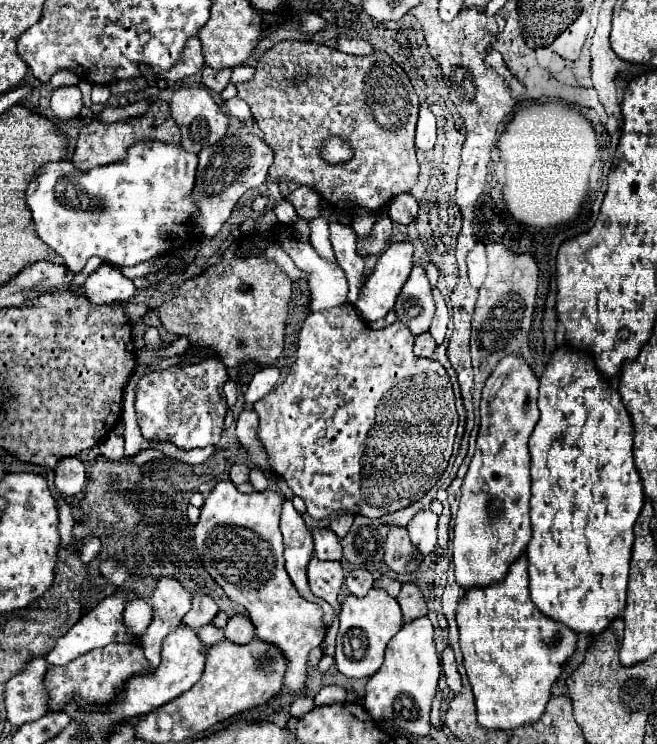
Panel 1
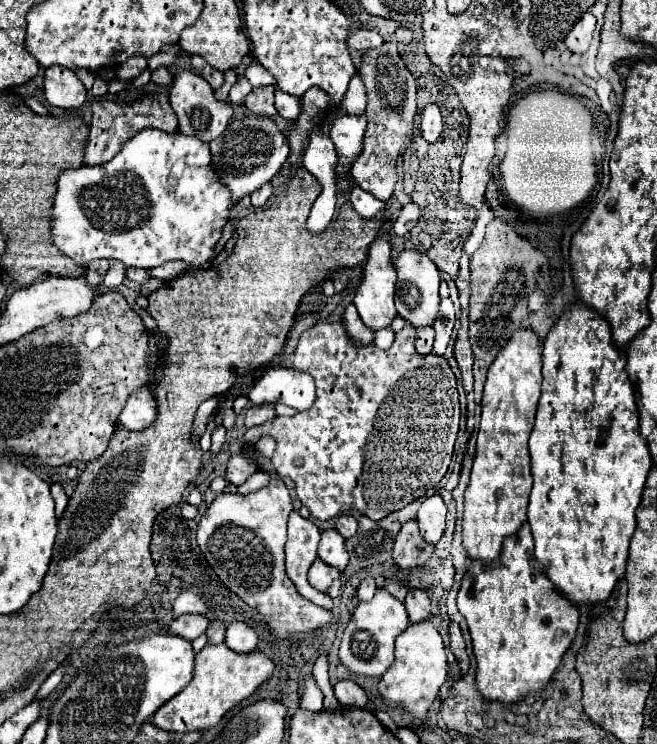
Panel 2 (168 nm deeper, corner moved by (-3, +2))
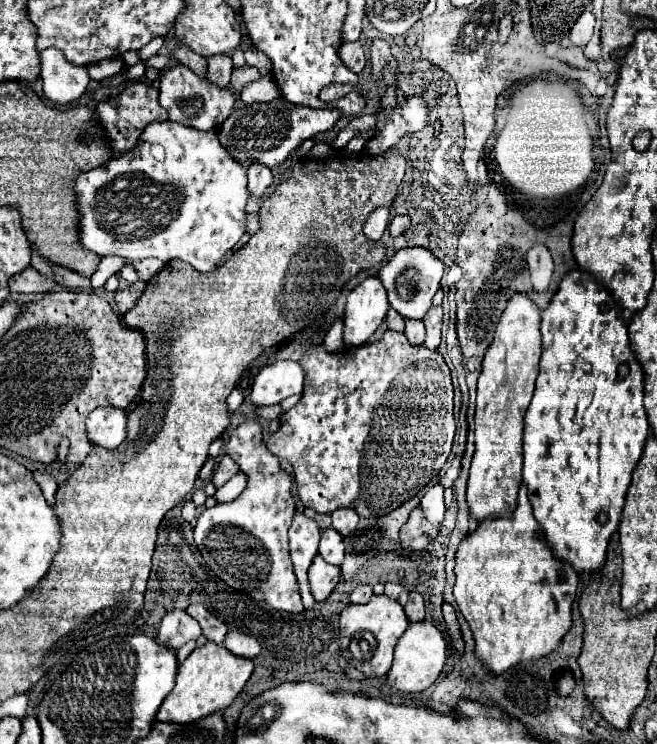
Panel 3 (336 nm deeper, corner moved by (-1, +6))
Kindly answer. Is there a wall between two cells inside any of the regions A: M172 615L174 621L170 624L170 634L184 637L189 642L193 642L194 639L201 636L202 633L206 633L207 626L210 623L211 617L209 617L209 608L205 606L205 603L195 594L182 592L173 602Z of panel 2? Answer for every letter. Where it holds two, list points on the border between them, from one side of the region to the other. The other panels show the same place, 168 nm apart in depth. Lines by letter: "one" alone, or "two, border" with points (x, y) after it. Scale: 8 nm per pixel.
A: two, border (208, 615), (193, 612), (180, 614), (174, 618)

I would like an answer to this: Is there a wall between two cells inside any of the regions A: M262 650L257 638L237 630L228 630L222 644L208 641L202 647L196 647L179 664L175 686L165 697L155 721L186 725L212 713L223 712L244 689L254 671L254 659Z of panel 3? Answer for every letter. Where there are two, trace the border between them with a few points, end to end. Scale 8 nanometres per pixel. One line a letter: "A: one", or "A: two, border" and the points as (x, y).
A: two, border (221, 644), (230, 652), (253, 660)

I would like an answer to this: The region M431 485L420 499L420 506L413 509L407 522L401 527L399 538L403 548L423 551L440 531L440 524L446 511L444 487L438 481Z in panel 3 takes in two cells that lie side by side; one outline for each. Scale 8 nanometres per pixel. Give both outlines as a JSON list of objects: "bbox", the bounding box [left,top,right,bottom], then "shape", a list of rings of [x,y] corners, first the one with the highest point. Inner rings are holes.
[{"bbox":[420,481,446,525],"shape":[[[438,481],[433,482],[431,485],[422,499],[420,499],[420,506],[426,520],[437,525],[443,521],[446,511],[446,505],[443,499],[444,487]]]},{"bbox":[399,506,440,551],"shape":[[[417,506],[401,527],[399,533],[401,545],[412,551],[423,551],[436,538],[439,529],[440,524],[435,525],[427,521],[421,506]]]}]

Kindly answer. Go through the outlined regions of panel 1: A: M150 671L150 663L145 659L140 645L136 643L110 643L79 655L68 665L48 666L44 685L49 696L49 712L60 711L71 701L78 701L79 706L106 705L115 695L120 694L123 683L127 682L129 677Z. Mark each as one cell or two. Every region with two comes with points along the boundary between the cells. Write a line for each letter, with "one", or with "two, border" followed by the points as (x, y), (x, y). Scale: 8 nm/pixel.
A: one

